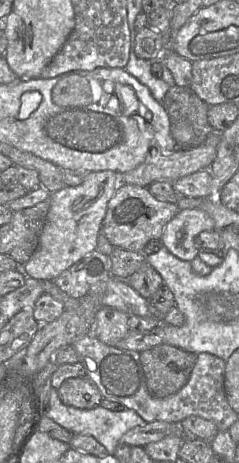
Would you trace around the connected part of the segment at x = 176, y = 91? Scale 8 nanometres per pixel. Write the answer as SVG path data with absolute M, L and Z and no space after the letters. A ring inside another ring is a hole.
M170 86L163 99L177 148L202 145L214 129L208 122L209 105L190 87Z

